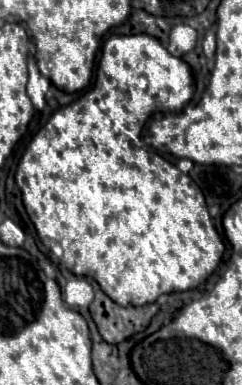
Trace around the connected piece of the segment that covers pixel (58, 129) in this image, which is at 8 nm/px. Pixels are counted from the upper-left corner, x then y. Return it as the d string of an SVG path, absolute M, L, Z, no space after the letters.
M136 34L136 36L110 36L104 46L102 46L102 58L98 62L98 70L96 70L96 82L94 88L88 90L80 100L72 102L70 106L58 110L48 122L46 126L42 126L38 130L38 134L32 138L32 142L28 144L18 170L16 170L16 184L22 190L22 200L24 200L24 208L38 232L38 238L42 240L42 244L49 251L49 256L53 257L53 263L63 264L70 272L74 272L76 276L90 276L94 278L100 288L104 290L104 294L108 294L116 304L120 306L144 306L144 304L152 304L158 300L160 294L172 294L172 292L186 292L186 290L194 290L196 286L204 284L206 278L218 268L220 258L226 250L220 234L216 232L212 218L208 214L206 208L206 200L202 190L198 188L198 184L188 176L182 174L176 165L160 158L150 146L146 146L142 142L142 130L146 128L146 124L150 122L152 114L156 110L160 112L178 112L182 110L192 94L194 94L194 80L192 80L192 72L190 66L172 56L156 38L148 36L148 34Z

